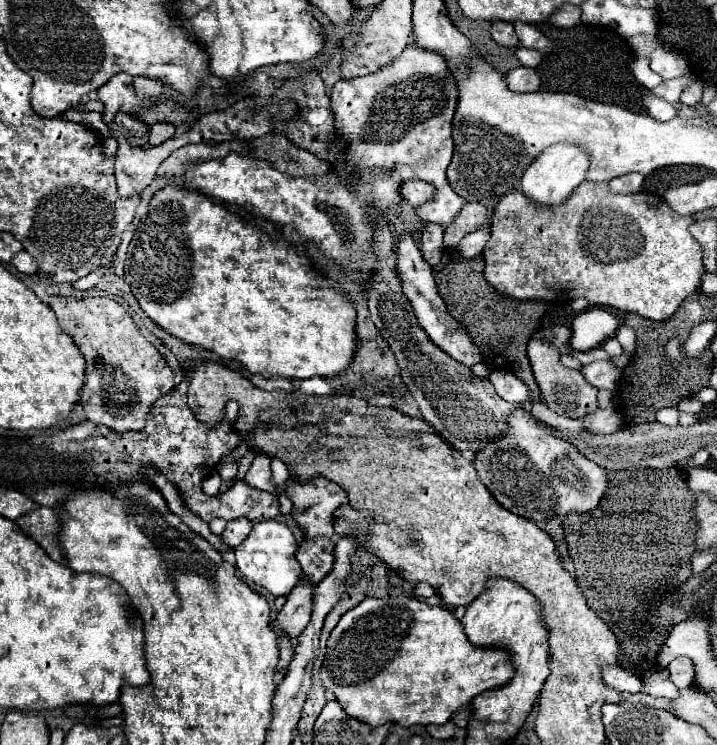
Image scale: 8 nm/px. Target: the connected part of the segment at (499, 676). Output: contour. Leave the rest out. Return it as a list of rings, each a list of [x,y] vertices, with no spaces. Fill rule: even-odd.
[[[367,597],[353,607],[353,611],[347,611],[331,631],[319,675],[329,697],[337,699],[347,715],[365,721],[371,727],[387,721],[409,727],[447,723],[459,707],[471,703],[479,693],[507,685],[515,675],[515,667],[509,651],[501,647],[475,647],[463,633],[459,619],[447,607],[405,597]]]

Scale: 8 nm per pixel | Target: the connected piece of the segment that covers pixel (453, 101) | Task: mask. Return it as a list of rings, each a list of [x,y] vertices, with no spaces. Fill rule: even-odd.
[[[407,47],[407,49],[401,53],[401,57],[397,57],[391,65],[383,67],[381,71],[377,71],[377,73],[373,73],[373,75],[367,75],[367,77],[355,77],[355,79],[347,79],[347,81],[337,81],[335,87],[333,87],[333,91],[331,91],[331,109],[333,109],[333,115],[335,115],[335,131],[339,133],[339,143],[347,147],[347,149],[345,149],[345,161],[343,161],[339,167],[349,175],[349,181],[343,181],[345,175],[343,175],[341,171],[337,171],[337,169],[333,169],[331,175],[325,173],[325,175],[321,175],[321,177],[293,177],[293,175],[287,175],[287,173],[277,171],[277,169],[273,167],[273,163],[267,161],[267,159],[255,159],[253,153],[247,153],[247,155],[245,155],[245,153],[235,153],[235,151],[233,151],[233,153],[229,153],[223,161],[219,161],[219,159],[201,161],[201,159],[197,159],[197,161],[193,161],[193,163],[187,163],[187,165],[185,165],[185,185],[183,185],[183,187],[189,189],[189,191],[191,191],[191,189],[193,189],[193,191],[201,191],[203,195],[209,195],[209,197],[213,195],[215,199],[219,199],[219,201],[223,201],[223,203],[237,205],[237,207],[251,205],[251,215],[263,217],[263,219],[275,223],[277,227],[287,227],[287,225],[291,225],[293,231],[299,235],[299,241],[301,241],[301,243],[313,241],[313,243],[319,247],[319,251],[321,251],[327,259],[337,261],[339,267],[345,269],[345,273],[353,273],[353,275],[347,275],[347,277],[353,277],[351,281],[357,283],[359,287],[363,287],[363,289],[367,291],[369,279],[373,279],[373,271],[377,271],[377,263],[379,263],[377,255],[373,253],[373,239],[375,239],[375,229],[373,229],[373,227],[375,227],[375,223],[379,221],[379,217],[389,217],[389,219],[393,219],[393,217],[399,217],[399,215],[401,215],[401,207],[399,207],[399,203],[403,201],[401,183],[419,179],[419,181],[433,183],[433,185],[437,187],[437,191],[449,189],[445,171],[447,171],[447,167],[449,167],[449,163],[451,163],[451,155],[453,155],[451,119],[453,119],[453,113],[455,113],[455,105],[457,105],[457,83],[455,83],[453,75],[449,75],[449,67],[447,67],[447,63],[443,61],[443,57],[441,57],[441,55],[435,55],[435,53],[429,53],[429,51],[423,51],[423,49],[419,49],[419,47]],[[371,215],[375,215],[373,221],[369,221]]]

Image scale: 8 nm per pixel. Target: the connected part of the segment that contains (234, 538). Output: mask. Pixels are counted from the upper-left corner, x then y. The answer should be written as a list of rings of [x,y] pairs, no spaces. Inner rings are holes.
[[[235,519],[235,521],[229,521],[225,531],[223,531],[223,541],[229,545],[229,547],[237,547],[243,543],[243,539],[249,535],[249,531],[253,529],[253,523],[249,519]]]

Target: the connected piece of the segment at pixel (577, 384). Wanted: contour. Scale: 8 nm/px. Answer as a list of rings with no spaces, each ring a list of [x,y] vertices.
[[[531,339],[527,343],[527,355],[529,355],[531,367],[533,367],[535,381],[537,381],[539,389],[541,389],[541,397],[549,405],[549,409],[553,409],[557,415],[563,415],[563,417],[569,417],[569,419],[583,419],[585,415],[595,413],[599,409],[599,405],[597,405],[597,389],[591,387],[583,379],[581,371],[563,367],[559,363],[559,353],[547,341]]]

